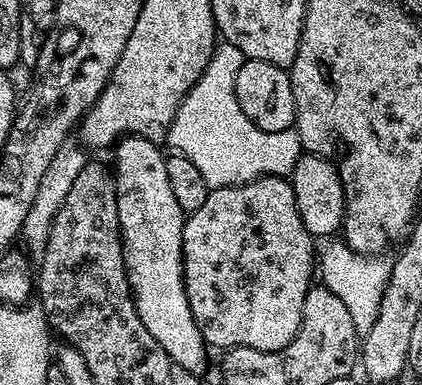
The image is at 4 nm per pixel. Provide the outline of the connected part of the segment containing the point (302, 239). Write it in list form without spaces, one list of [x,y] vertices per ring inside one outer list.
[[[258,176],[257,179],[251,180],[247,184],[238,184],[232,188],[210,189],[205,202],[201,205],[201,210],[190,213],[183,221],[183,281],[189,298],[189,310],[193,310],[193,318],[208,345],[212,349],[219,348],[218,350],[252,348],[262,352],[276,352],[289,346],[289,342],[293,342],[293,338],[301,326],[305,294],[313,286],[311,272],[313,276],[317,268],[315,244],[316,241],[309,234],[309,230],[305,230],[305,222],[301,222],[301,214],[297,210],[297,202],[291,189],[290,179],[282,176]]]

